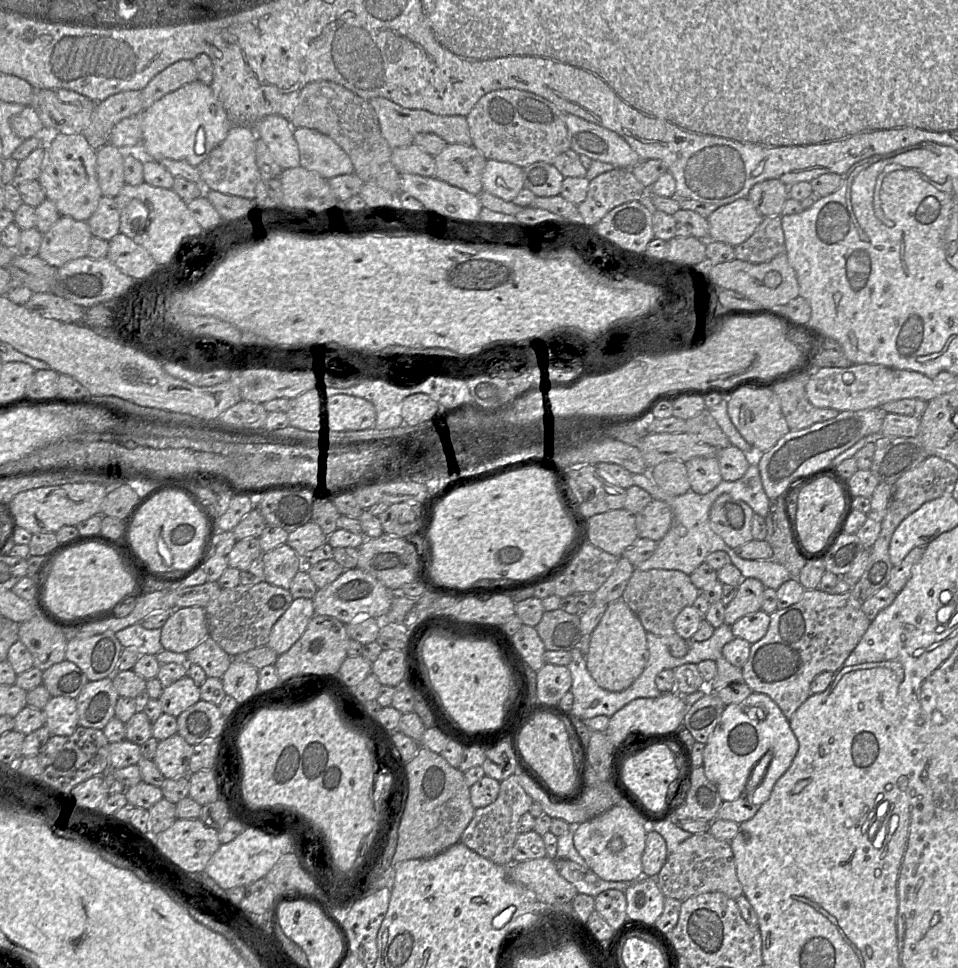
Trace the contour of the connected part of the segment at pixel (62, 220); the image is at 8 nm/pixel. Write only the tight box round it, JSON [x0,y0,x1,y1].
[37,216,92,268]

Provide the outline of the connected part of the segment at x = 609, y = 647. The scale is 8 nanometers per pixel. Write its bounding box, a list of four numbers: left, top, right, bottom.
[586,598,649,692]

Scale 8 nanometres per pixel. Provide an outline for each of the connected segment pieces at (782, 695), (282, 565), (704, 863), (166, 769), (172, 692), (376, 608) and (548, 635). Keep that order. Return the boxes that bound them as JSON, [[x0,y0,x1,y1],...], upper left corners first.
[[742,589,871,720],[262,543,303,589],[655,832,743,901],[153,733,193,779],[159,675,200,717],[313,568,395,625],[535,609,582,651]]

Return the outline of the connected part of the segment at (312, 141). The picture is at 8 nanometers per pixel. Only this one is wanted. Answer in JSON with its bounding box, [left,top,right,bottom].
[294,128,354,179]

